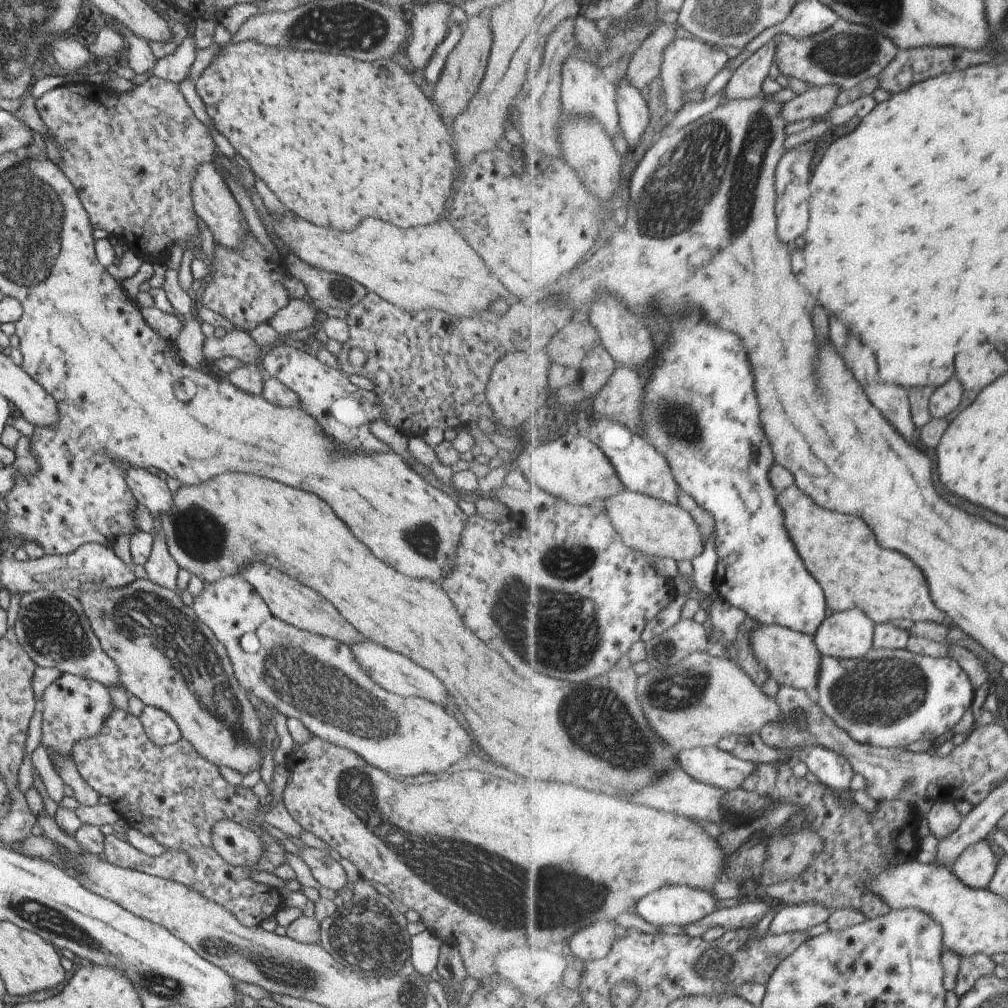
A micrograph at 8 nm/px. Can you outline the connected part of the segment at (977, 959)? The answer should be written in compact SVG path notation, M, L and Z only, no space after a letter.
M977 954L971 957L963 957L961 972L959 972L959 982L954 992L960 998L970 993L978 982L986 976L991 976L995 966L998 964L987 954Z

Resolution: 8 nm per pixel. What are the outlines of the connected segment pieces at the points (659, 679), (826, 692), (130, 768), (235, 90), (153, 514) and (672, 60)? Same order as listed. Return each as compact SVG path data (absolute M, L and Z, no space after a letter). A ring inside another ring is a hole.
M705 651L691 654L679 665L643 674L639 683L645 688L643 710L647 710L651 728L677 752L718 745L723 738L734 735L760 734L769 724L793 724L797 730L807 730L803 712L787 714L776 696L763 694L761 686L743 669L727 657L711 656Z
M874 648L867 656L859 659L839 659L823 655L822 677L818 686L818 704L827 717L839 728L851 732L857 742L882 748L901 748L911 746L919 740L931 744L943 734L952 732L957 722L963 718L967 708L975 702L976 690L973 690L971 678L949 657L932 658L905 650Z
M113 707L111 714L107 716L107 722L103 722L103 728L99 730L99 734L83 742L75 742L70 756L77 774L98 796L107 798L115 813L129 828L136 829L145 836L151 836L163 848L159 856L148 856L133 848L126 840L119 840L111 834L104 836L101 855L104 861L119 868L132 869L139 873L183 884L186 888L208 896L216 904L225 907L243 926L258 926L261 920L274 916L281 910L283 896L280 892L276 888L258 884L249 878L251 871L273 872L275 867L286 862L285 850L280 842L267 832L263 832L257 824L260 821L257 808L261 801L249 788L227 784L219 776L218 768L199 756L190 743L181 738L168 746L156 746L147 739L137 717ZM219 820L233 820L240 826L252 829L259 836L263 844L263 854L261 854L261 860L253 868L231 866L223 862L217 852L211 848L211 828Z
M249 38L249 40L230 42L219 47L213 60L197 78L194 86L217 132L229 142L235 154L243 158L252 174L259 176L267 184L267 188L279 198L279 202L285 204L287 210L295 212L299 218L315 226L333 226L335 230L353 230L363 218L379 218L405 230L417 224L435 224L441 218L441 214L443 218L445 217L447 206L453 197L453 189L456 187L454 183L456 183L457 169L456 158L450 145L449 128L441 122L439 114L435 112L435 106L426 96L424 86L420 83L415 86L411 82L411 76L405 70L401 70L397 64L393 64L389 58L379 58L375 62L355 62L353 58L347 58L341 54L308 52L307 50L287 52L283 48L263 46Z
M129 466L125 470L125 483L135 501L147 510L149 518L153 518L155 522L161 514L165 516L169 512L173 502L172 492L158 476L153 476L147 470Z
M687 38L675 40L664 53L662 63L663 80L667 86L669 100L675 104L675 110L679 110L682 104L682 98L687 91L693 91L700 87L705 87L714 76L719 74L728 64L729 56L725 54L722 48L718 48L711 43L706 43L701 39Z

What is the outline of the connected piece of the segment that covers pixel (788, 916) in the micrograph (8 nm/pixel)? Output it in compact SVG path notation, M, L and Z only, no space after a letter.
M811 901L810 903L787 904L777 911L769 931L773 934L808 931L823 922L828 923L834 910L825 904Z

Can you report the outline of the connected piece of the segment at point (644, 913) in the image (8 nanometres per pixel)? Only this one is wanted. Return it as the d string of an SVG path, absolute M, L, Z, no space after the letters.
M667 886L651 892L635 906L636 913L651 925L684 926L697 923L715 912L717 898L710 890L691 886Z

